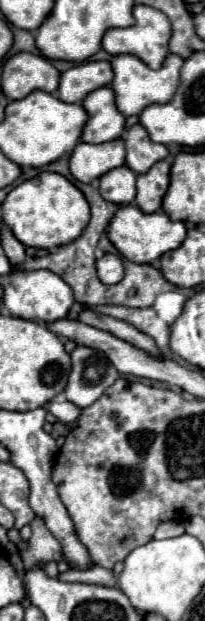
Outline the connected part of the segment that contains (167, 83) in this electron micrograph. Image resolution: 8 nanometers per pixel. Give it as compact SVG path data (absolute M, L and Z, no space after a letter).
M130 54L114 56L114 60L112 60L112 70L114 70L112 88L116 92L118 110L124 116L132 116L132 114L140 114L148 104L166 104L168 100L172 100L172 96L176 94L176 88L180 84L180 68L182 68L182 64L184 64L182 56L170 54L164 60L162 68L152 70L136 56L130 56Z

